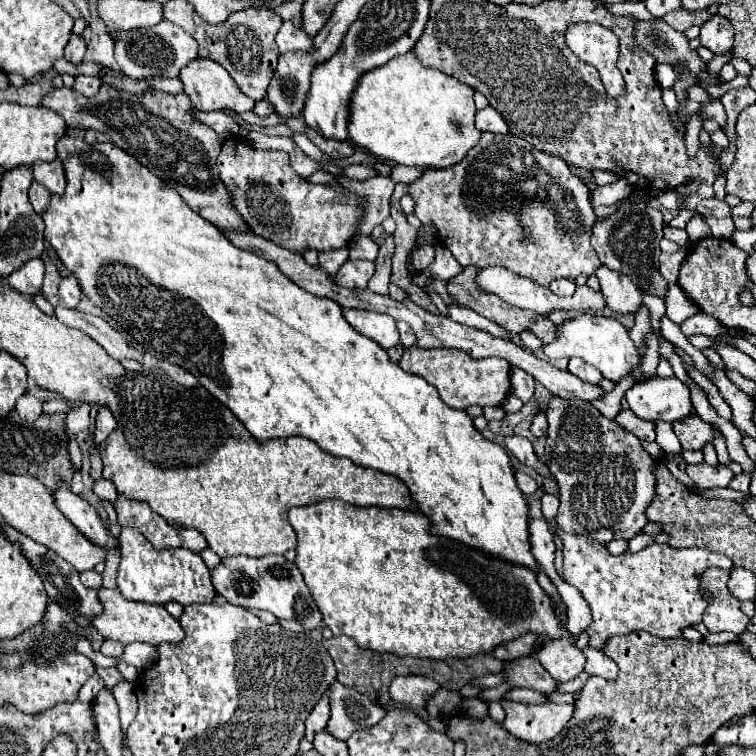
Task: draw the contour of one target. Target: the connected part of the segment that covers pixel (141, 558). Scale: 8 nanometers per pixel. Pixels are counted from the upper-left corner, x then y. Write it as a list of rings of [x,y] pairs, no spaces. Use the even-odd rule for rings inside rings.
[[[121,529],[121,563],[117,569],[117,587],[129,601],[167,605],[171,601],[187,605],[209,605],[215,599],[211,575],[203,559],[187,549],[157,551],[137,529]],[[135,575],[135,581],[133,581]]]

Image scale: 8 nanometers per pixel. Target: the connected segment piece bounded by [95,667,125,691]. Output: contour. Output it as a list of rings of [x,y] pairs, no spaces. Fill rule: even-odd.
[[[97,667],[95,669],[97,671],[97,675],[105,681],[105,687],[109,689],[109,691],[113,691],[113,687],[117,685],[117,683],[121,683],[121,681],[125,681],[125,677],[115,669],[115,667],[109,667],[109,669],[103,669],[103,667]]]

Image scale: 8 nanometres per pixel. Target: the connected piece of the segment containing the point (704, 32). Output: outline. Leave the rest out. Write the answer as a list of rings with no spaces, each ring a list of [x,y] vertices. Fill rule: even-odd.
[[[713,15],[709,21],[701,25],[699,41],[713,53],[725,53],[727,49],[733,47],[733,27],[725,17]]]

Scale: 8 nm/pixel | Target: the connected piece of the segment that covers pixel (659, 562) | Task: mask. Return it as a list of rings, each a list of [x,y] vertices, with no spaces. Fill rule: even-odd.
[[[543,493],[541,503],[545,519],[565,543],[563,581],[579,589],[591,609],[593,621],[585,633],[589,635],[589,645],[597,649],[601,649],[601,645],[605,645],[605,641],[613,635],[627,635],[639,629],[661,639],[681,637],[683,629],[701,623],[705,611],[705,601],[697,597],[697,579],[701,573],[707,567],[729,569],[733,565],[729,557],[709,549],[675,549],[659,543],[653,543],[637,553],[613,557],[603,545],[585,537],[571,537],[557,529],[555,513],[559,509],[559,495]]]

